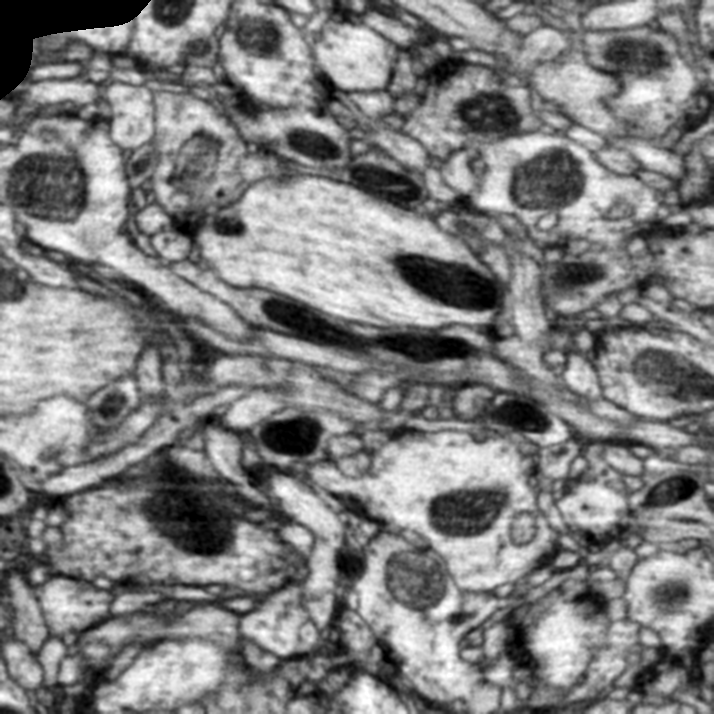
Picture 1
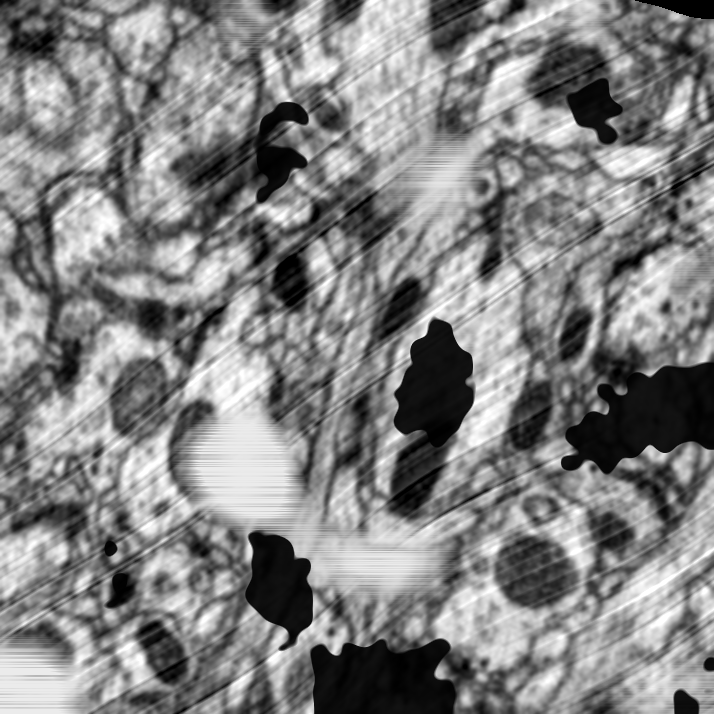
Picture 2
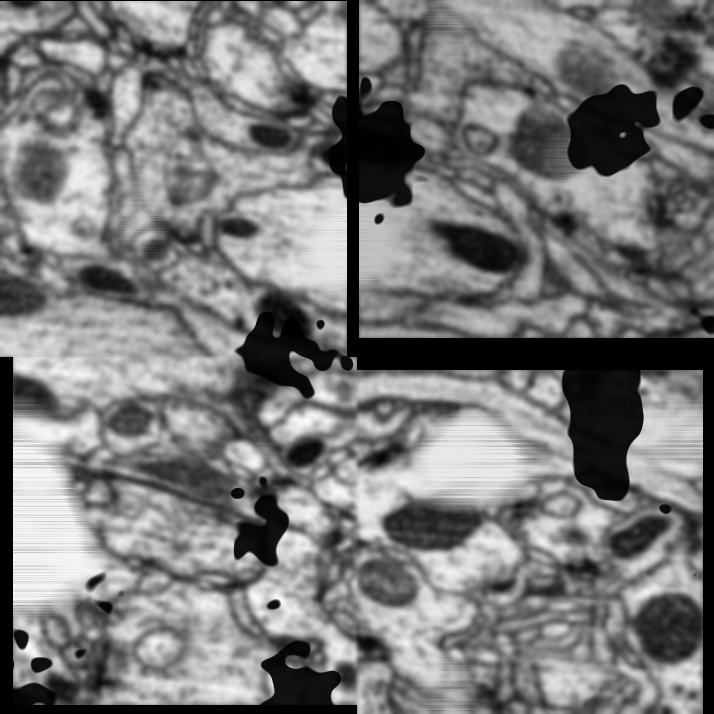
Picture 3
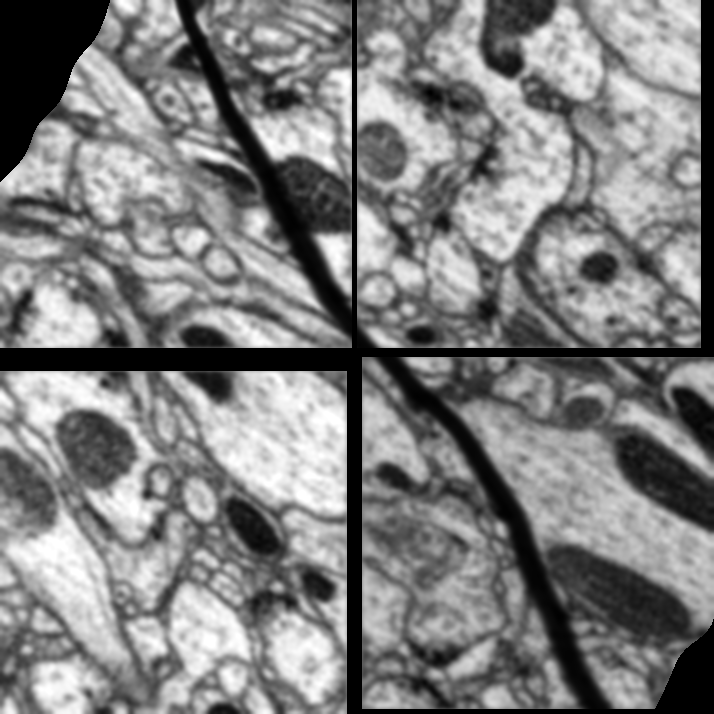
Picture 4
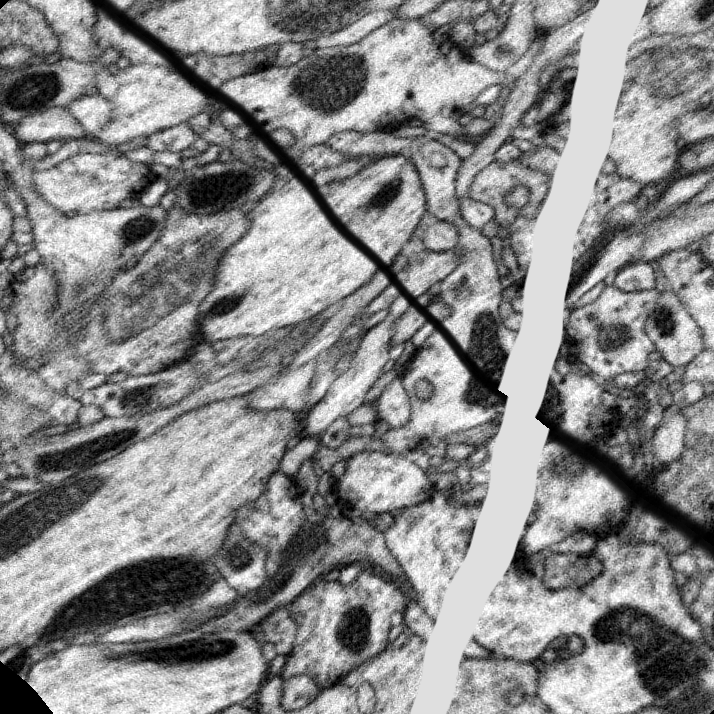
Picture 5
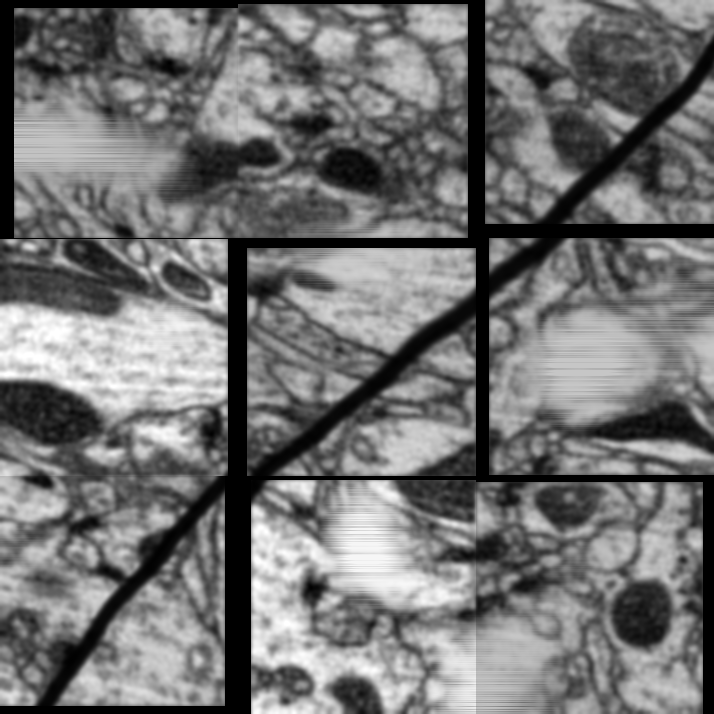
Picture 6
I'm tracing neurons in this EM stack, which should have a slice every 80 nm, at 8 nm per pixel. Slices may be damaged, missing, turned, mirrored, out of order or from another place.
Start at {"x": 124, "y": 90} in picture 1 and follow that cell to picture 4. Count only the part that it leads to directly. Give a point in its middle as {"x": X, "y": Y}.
{"x": 476, "y": 661}

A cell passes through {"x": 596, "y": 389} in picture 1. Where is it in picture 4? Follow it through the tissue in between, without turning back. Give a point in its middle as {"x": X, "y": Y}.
{"x": 193, "y": 241}

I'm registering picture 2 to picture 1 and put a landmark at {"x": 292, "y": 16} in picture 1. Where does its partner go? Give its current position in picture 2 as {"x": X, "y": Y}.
{"x": 697, "y": 332}

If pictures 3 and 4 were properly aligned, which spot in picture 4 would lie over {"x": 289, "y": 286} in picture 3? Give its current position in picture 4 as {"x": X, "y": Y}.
{"x": 392, "y": 412}

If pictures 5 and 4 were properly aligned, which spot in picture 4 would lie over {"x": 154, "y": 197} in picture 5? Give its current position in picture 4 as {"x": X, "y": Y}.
{"x": 288, "y": 588}

